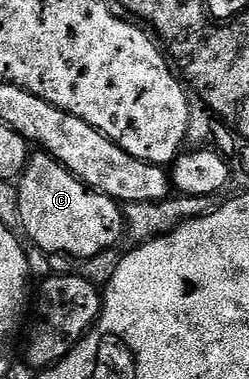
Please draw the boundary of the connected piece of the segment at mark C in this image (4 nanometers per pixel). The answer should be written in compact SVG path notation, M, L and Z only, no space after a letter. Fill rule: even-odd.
M37 151L30 156L29 165L25 169L24 173L21 174L19 178L19 184L16 186L18 191L18 201L19 201L19 215L20 215L20 228L25 229L24 236L34 241L39 248L42 249L45 255L50 255L52 253L64 253L66 258L73 259L90 259L92 257L97 257L101 252L105 251L107 248L116 246L118 242L122 240L123 234L125 232L125 214L123 212L122 206L118 202L114 201L112 197L103 195L102 193L96 193L93 189L88 189L82 181L79 180L75 175L71 175L71 171L67 171L63 166L58 163L51 154L44 151Z

